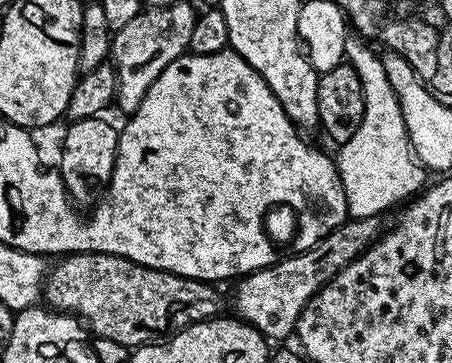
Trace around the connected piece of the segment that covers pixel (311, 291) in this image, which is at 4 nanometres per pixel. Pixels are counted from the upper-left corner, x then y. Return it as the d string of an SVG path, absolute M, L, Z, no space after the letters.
M378 216L354 218L333 230L317 246L304 252L296 251L295 256L276 259L274 264L242 277L235 288L235 312L238 319L257 329L268 341L283 340L294 333L305 306L325 287L337 273L349 266L379 239L384 231L384 221Z

